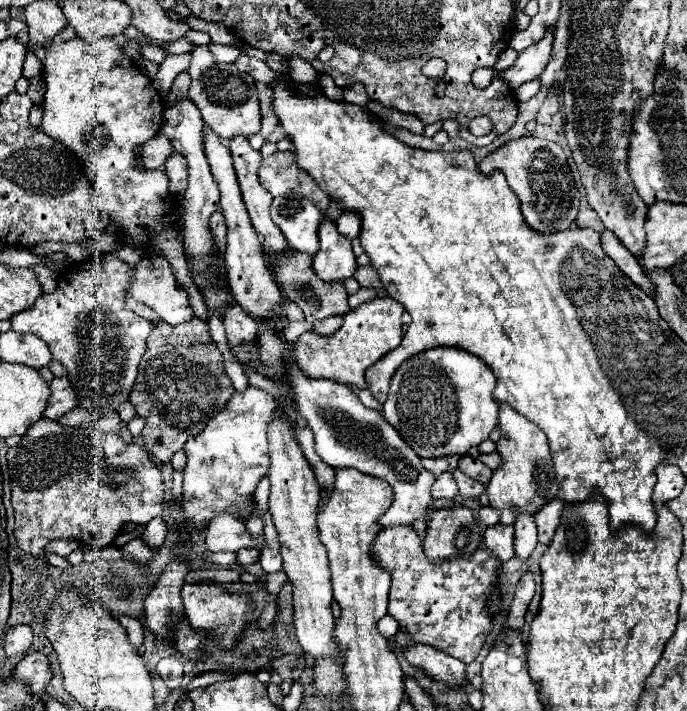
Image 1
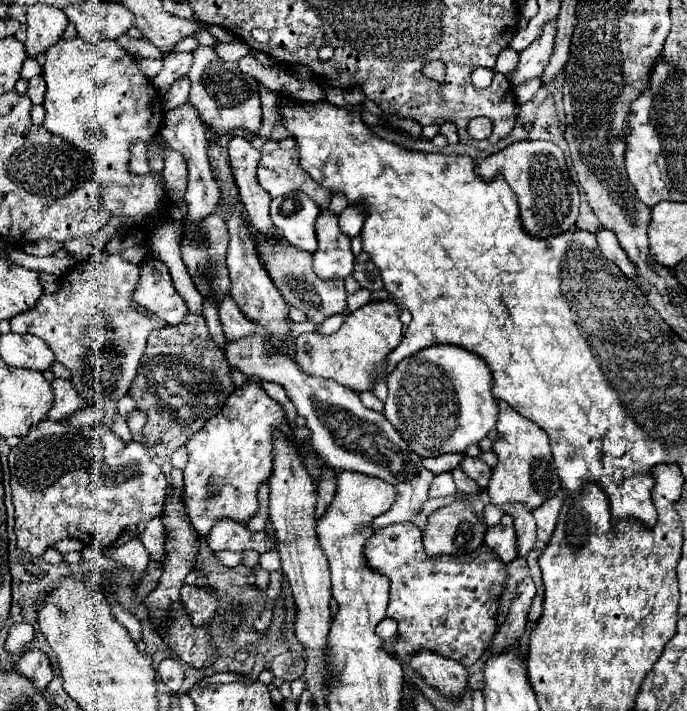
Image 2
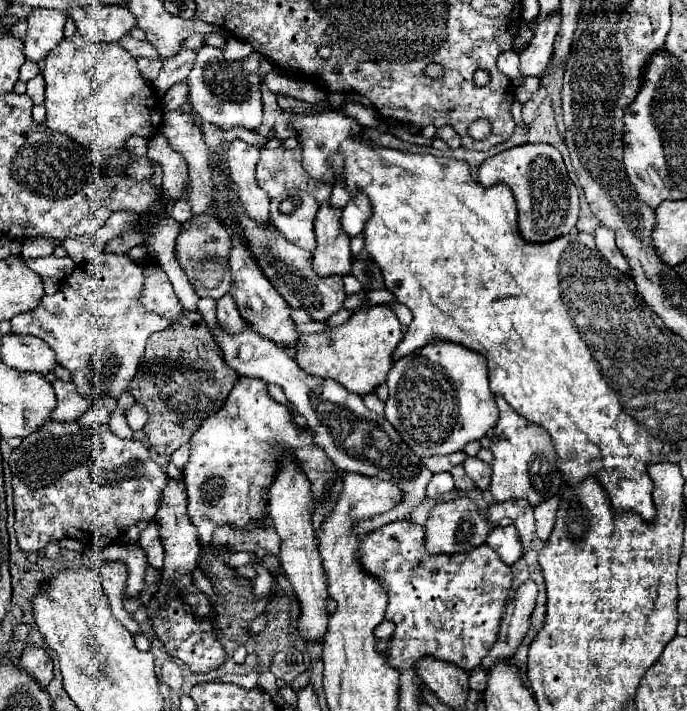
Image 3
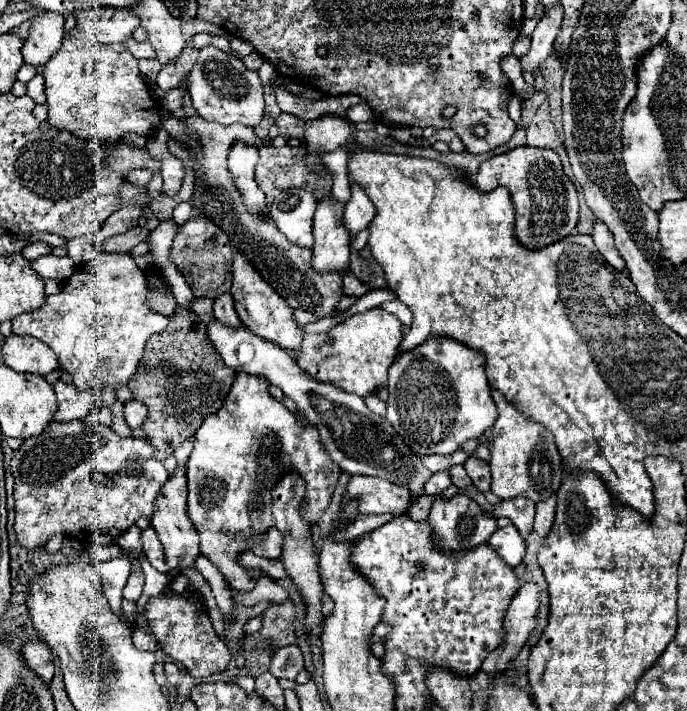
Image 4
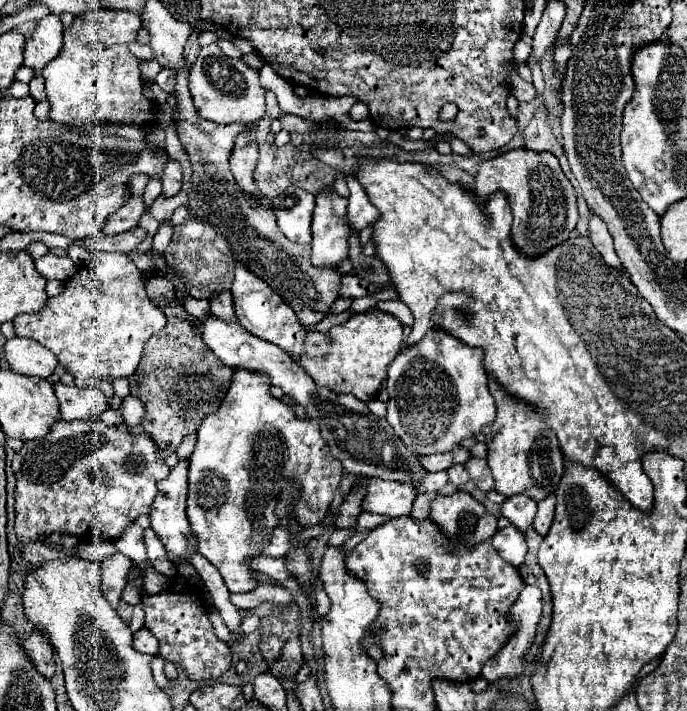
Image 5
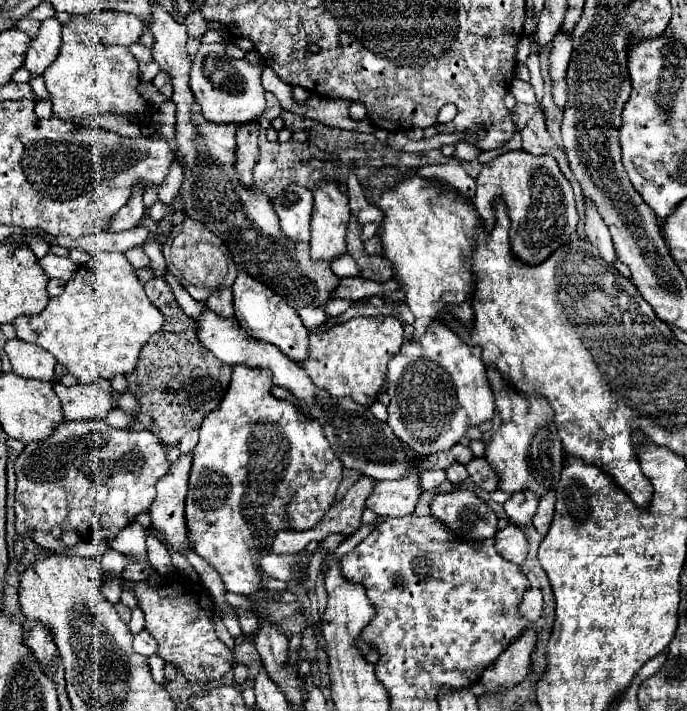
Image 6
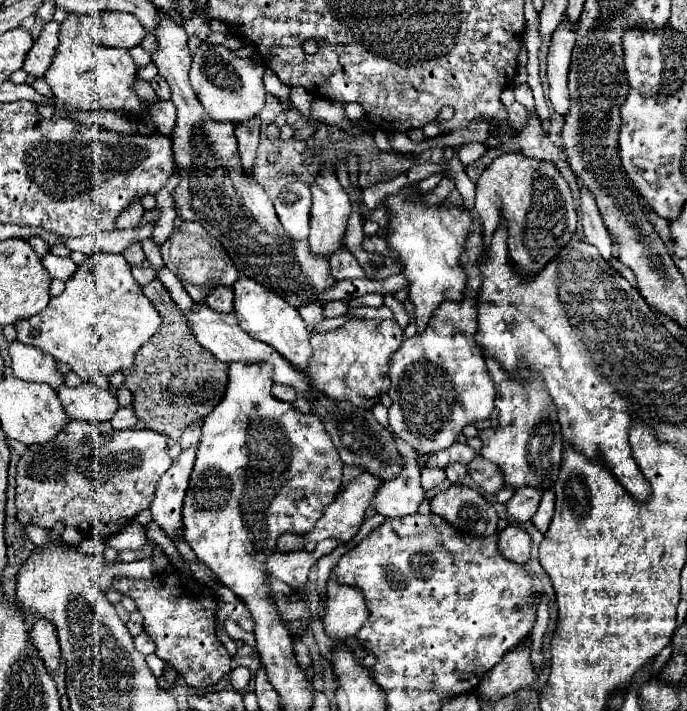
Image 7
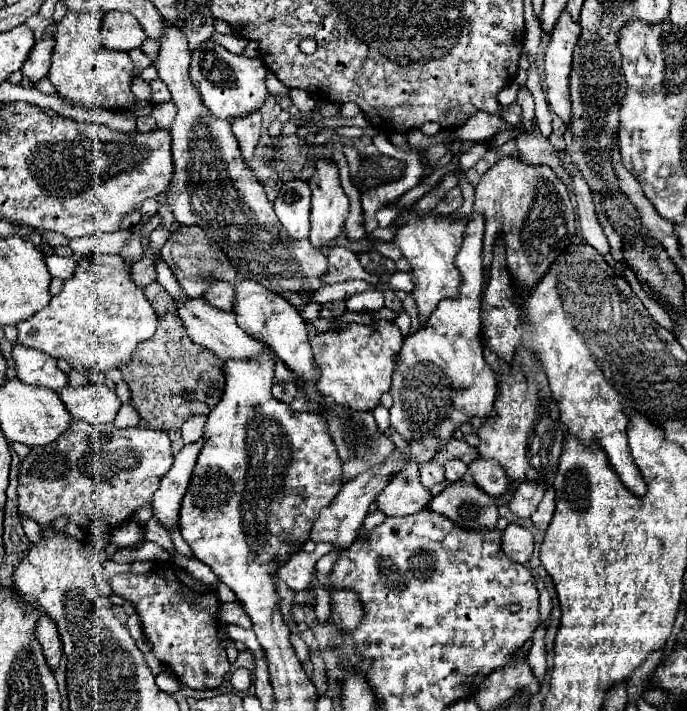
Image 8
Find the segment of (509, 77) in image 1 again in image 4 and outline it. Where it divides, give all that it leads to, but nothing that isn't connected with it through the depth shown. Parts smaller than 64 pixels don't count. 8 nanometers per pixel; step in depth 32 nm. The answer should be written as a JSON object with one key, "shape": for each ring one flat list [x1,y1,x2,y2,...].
{"shape":[[556,4,552,8,548,8,542,16,542,20,538,22,534,34,532,34,532,48,530,52,520,60,522,66,534,74,534,70,542,68,552,46,554,46,554,40,556,40,556,34,560,30,560,24,562,24,562,18,564,18,564,8,562,4]]}

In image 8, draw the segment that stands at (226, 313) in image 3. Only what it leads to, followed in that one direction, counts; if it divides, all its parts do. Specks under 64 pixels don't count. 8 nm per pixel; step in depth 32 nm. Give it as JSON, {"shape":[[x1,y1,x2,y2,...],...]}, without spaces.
{"shape":[[212,282,212,284,204,290,204,298,206,298,208,304,212,304,214,308,228,310,228,308,232,308,234,286,228,284,228,282]]}

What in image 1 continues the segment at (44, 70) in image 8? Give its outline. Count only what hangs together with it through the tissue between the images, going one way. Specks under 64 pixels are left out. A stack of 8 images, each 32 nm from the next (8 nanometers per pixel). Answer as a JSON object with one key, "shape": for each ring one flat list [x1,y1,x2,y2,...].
{"shape":[[32,2,24,8,26,26,28,26,28,50,46,48,50,40,60,34,66,26,66,18,62,14,62,8,58,4,48,2]]}

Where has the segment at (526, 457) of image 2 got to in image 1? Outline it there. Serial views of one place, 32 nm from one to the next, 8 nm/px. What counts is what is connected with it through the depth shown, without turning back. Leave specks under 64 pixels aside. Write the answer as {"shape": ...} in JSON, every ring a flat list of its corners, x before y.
{"shape":[[500,404,500,440,496,442,496,452,502,458,502,464,494,470,490,484,486,486,486,494,490,498,490,506,500,512,500,524,513,525,516,520,516,510,524,510,534,514,548,500,558,496,556,472,550,456,550,446,546,434,530,420,520,416,508,404]]}

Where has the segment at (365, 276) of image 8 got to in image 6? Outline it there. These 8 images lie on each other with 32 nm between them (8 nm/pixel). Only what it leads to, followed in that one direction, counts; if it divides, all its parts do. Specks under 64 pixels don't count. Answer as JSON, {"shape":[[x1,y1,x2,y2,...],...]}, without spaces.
{"shape":[[342,254,336,260,332,260,330,264,332,264,332,272,338,278,354,278,354,276,360,276,360,268,358,268,358,264,354,262,354,258,350,254]]}

